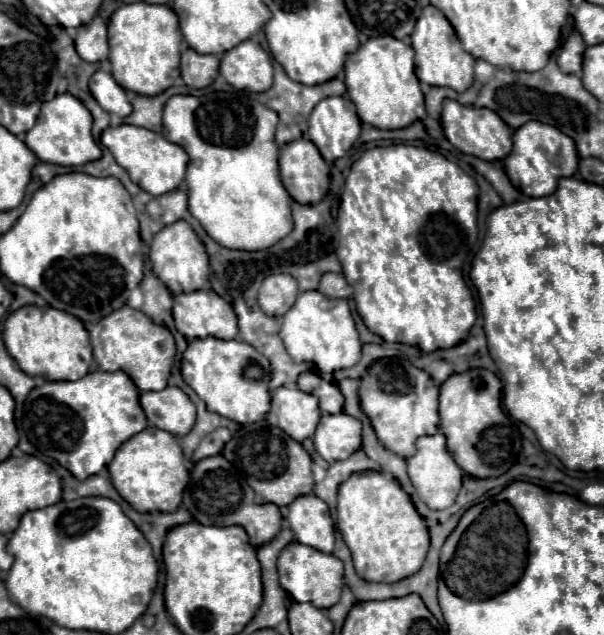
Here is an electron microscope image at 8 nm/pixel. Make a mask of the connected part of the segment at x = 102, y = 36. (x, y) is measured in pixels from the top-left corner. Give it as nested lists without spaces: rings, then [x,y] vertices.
[[[95,16],[89,24],[77,28],[75,48],[85,62],[101,62],[109,56],[107,26],[99,16]]]

